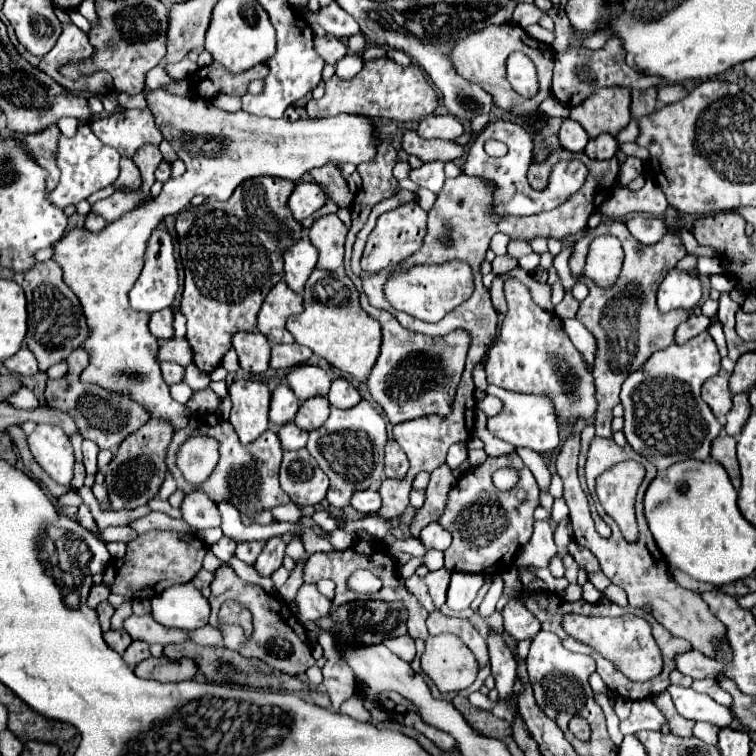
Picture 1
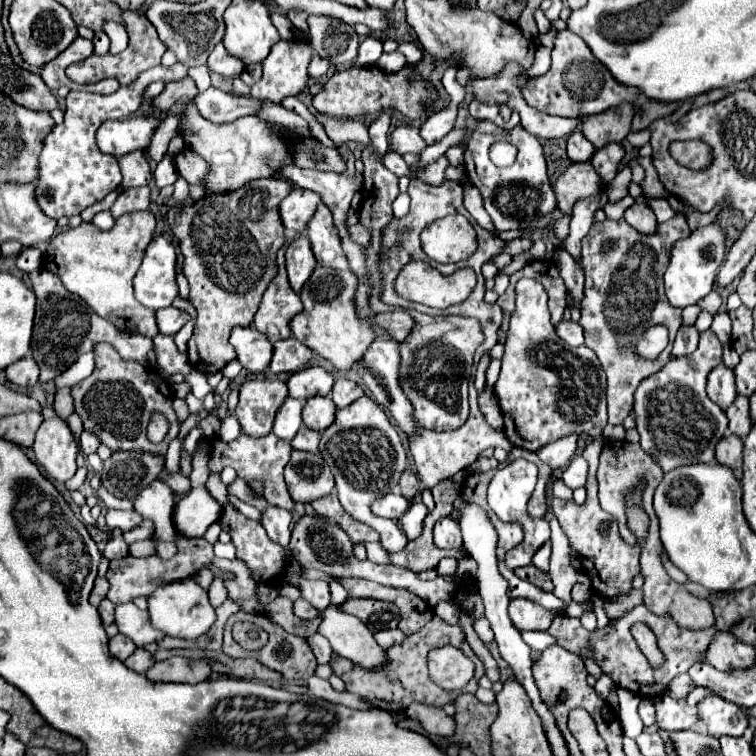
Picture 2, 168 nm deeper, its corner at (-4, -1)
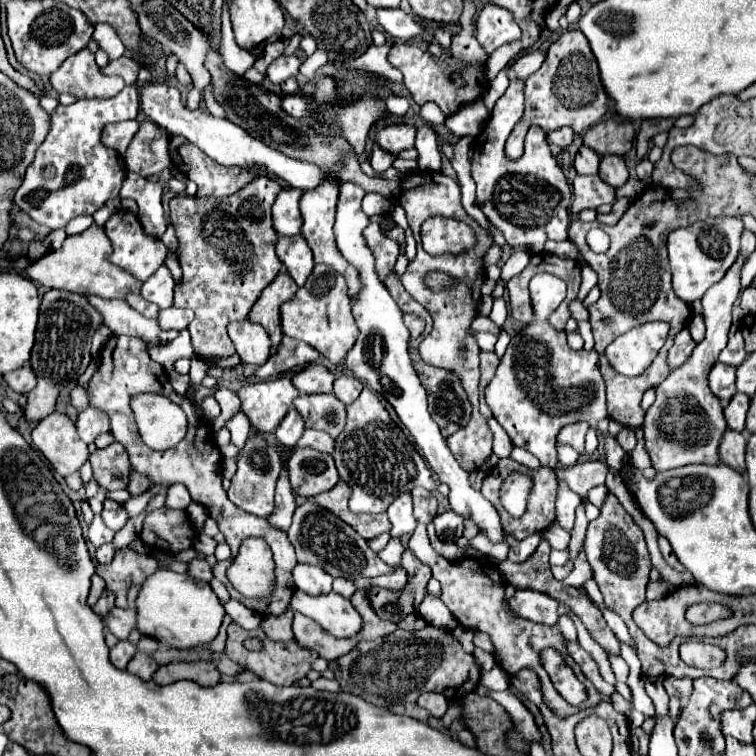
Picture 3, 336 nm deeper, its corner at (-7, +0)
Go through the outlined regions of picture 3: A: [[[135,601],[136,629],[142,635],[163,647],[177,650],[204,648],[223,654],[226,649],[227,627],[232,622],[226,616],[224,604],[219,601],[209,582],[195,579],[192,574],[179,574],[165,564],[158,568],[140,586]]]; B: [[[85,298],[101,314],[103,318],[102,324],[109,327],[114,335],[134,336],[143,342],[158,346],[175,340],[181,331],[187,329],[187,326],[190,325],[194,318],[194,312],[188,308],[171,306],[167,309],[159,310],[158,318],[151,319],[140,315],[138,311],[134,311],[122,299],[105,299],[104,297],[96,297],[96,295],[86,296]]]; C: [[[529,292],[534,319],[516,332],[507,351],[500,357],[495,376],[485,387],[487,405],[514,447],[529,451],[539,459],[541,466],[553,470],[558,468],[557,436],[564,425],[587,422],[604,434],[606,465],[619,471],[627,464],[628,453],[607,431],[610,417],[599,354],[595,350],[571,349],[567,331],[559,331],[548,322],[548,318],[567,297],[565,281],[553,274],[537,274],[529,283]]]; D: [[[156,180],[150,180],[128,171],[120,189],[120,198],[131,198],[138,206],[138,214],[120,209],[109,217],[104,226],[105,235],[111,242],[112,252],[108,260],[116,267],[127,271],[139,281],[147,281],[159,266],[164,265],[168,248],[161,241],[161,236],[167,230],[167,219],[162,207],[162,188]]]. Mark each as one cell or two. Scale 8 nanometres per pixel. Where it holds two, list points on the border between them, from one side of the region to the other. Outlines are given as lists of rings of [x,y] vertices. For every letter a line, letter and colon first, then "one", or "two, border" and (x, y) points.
A: two, border (226, 616), (222, 620), (216, 637), (207, 646)
B: two, border (158, 318), (157, 322), (161, 328), (165, 330), (173, 329), (179, 332)
C: one
D: two, border (138, 214), (138, 221), (142, 228), (149, 234), (160, 238)

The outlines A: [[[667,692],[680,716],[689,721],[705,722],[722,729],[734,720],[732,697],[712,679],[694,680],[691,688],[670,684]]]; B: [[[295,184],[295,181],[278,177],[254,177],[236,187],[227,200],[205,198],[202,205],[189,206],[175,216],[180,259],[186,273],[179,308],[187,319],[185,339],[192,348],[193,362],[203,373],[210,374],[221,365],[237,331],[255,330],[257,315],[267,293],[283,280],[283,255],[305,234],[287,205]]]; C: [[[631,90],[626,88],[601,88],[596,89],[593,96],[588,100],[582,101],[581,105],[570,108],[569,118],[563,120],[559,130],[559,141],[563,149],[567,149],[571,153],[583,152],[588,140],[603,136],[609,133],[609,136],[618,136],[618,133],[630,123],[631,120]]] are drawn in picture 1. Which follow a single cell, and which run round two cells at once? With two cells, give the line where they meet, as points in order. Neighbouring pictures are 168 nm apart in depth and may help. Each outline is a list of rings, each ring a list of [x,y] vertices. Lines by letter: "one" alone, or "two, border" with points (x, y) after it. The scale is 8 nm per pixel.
A: two, border (691, 688), (711, 696), (719, 703), (730, 708)
B: one
C: two, border (569, 118), (574, 120), (591, 137)

